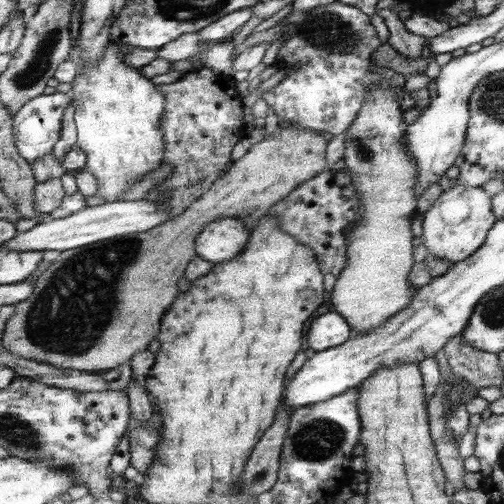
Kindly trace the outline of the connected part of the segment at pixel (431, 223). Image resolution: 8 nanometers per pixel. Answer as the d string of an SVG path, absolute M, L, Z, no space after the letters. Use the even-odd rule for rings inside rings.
M454 181L451 188L441 194L432 206L422 213L424 216L422 242L429 255L446 259L453 265L466 261L485 244L489 234L497 222L496 214L490 210L490 196L482 187L466 187Z

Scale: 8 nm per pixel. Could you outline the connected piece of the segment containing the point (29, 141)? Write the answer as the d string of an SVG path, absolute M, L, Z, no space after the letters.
M56 91L53 94L36 96L21 108L14 117L14 144L18 153L28 164L32 165L36 160L44 158L46 154L53 154L58 140L62 136L62 124L64 123L66 107L72 102L69 93Z

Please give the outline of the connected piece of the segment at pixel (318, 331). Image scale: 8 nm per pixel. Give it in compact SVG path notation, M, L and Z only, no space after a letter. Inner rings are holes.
M331 308L324 310L317 317L314 317L313 323L310 324L307 339L308 347L315 352L329 350L345 344L352 336L349 321L341 313Z

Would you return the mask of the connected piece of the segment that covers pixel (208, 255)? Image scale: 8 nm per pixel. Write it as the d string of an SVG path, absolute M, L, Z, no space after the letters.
M227 216L203 227L197 236L195 251L197 256L214 266L236 259L246 249L250 236L249 226Z

